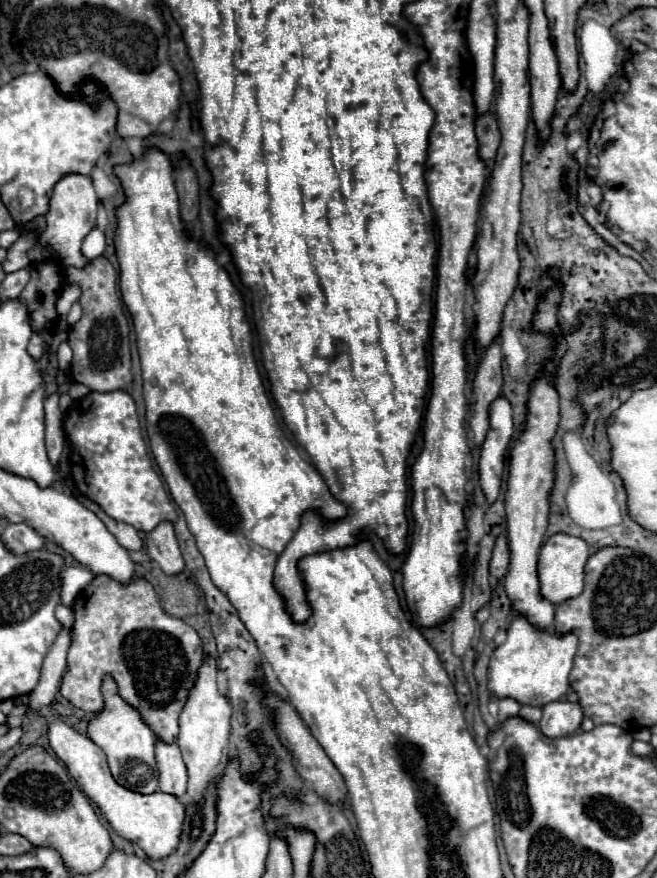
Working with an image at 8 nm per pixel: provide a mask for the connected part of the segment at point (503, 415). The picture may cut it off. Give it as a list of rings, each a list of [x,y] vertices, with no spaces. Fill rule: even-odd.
[[[498,397],[490,405],[490,431],[486,435],[480,455],[480,485],[488,503],[494,503],[500,493],[504,459],[512,435],[514,435],[514,423],[512,423],[510,403],[504,397]]]

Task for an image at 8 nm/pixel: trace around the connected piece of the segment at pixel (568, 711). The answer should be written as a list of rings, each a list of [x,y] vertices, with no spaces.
[[[554,701],[542,707],[542,719],[538,727],[546,737],[556,739],[556,737],[572,735],[574,731],[578,731],[582,719],[584,719],[584,713],[578,703]]]

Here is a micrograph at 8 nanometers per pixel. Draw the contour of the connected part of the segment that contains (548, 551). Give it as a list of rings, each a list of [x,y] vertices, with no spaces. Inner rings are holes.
[[[552,535],[540,549],[538,557],[538,579],[540,579],[540,595],[548,599],[552,605],[560,605],[572,597],[578,597],[584,589],[584,565],[588,561],[588,543],[580,537],[572,535]]]

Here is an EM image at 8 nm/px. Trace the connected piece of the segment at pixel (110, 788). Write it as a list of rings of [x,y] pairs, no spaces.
[[[46,713],[44,719],[48,727],[48,741],[56,757],[68,767],[68,773],[82,787],[82,791],[100,807],[102,815],[110,821],[114,831],[120,837],[138,843],[150,859],[162,859],[170,855],[178,847],[178,837],[184,819],[184,805],[176,797],[170,797],[160,791],[152,795],[130,793],[130,789],[124,789],[114,781],[106,765],[106,755],[90,737],[78,733],[74,727],[64,723],[58,715]]]

